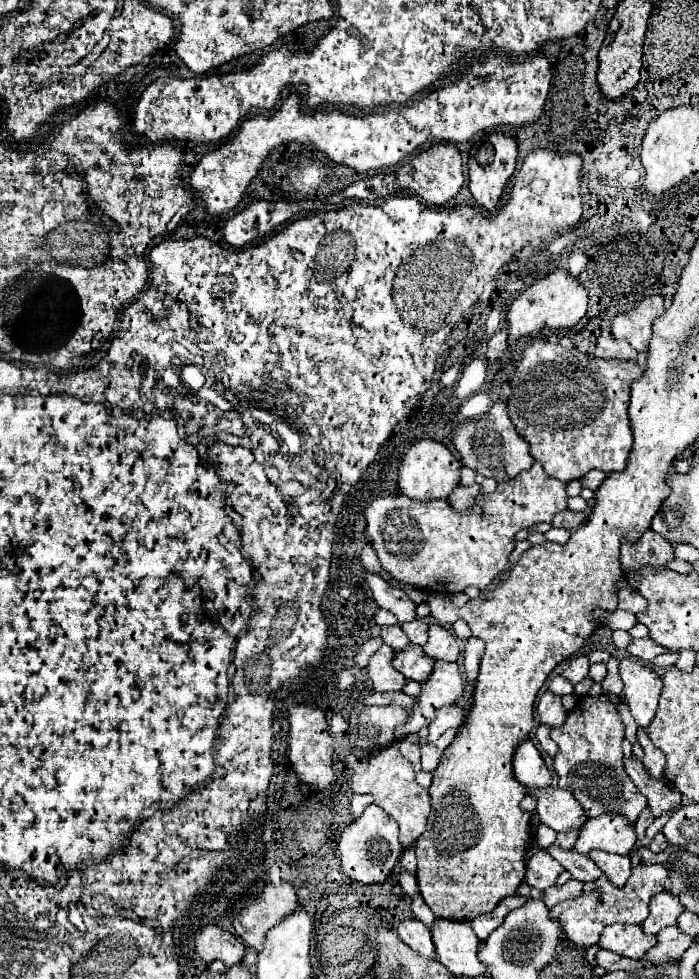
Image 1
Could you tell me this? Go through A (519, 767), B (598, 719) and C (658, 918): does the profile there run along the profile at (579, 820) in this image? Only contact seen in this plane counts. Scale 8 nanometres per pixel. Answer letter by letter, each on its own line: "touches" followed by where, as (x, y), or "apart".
A: touches (537, 786)
B: touches (575, 799)
C: apart

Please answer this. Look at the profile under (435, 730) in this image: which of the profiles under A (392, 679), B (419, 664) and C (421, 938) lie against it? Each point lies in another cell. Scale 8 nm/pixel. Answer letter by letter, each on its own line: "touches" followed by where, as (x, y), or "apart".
A: apart
B: apart
C: apart

